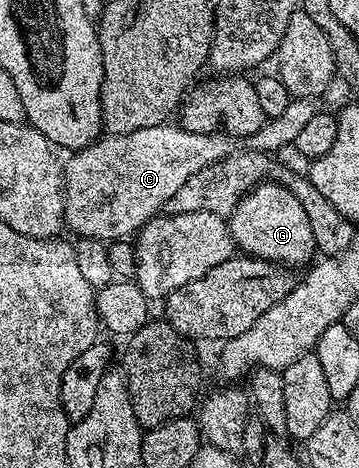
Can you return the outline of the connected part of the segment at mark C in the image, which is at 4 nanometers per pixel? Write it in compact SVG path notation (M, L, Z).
M293 99L290 105L286 105L286 109L278 117L269 119L262 125L262 129L258 129L258 133L246 136L245 139L236 139L233 135L225 135L223 133L213 133L207 135L206 133L194 133L193 131L184 130L183 126L175 125L171 122L159 123L153 127L146 129L138 129L134 133L126 133L125 135L109 135L105 134L103 137L96 140L95 143L89 147L82 147L79 151L69 154L66 162L63 164L64 169L64 221L67 230L73 231L73 236L82 239L103 239L105 241L113 240L127 240L129 237L135 236L140 228L145 223L155 219L157 215L161 214L167 208L170 197L174 197L174 193L178 193L178 189L182 189L182 185L186 185L186 181L190 181L190 177L194 173L198 173L198 169L206 169L206 165L214 165L214 161L222 161L226 157L230 157L239 151L267 151L269 153L276 153L282 145L295 143L298 137L298 132L306 126L310 121L310 117L314 117L318 110L317 104L311 99Z

